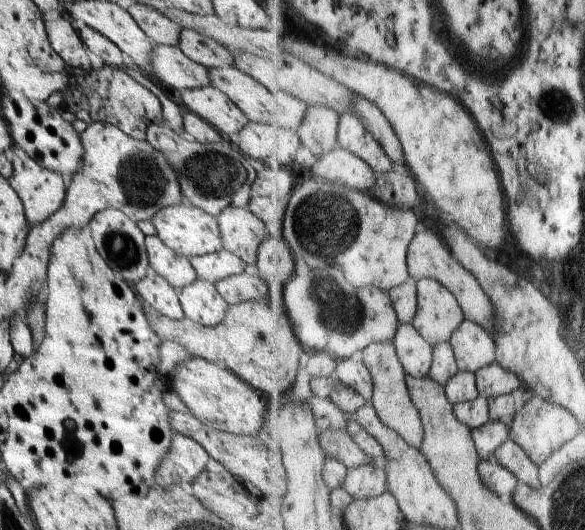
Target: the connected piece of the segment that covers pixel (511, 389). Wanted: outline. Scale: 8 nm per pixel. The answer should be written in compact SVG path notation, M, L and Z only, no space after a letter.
M499 361L477 371L482 396L497 398L506 394L519 393L524 379L516 372L504 367Z

